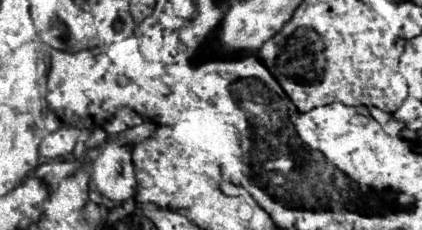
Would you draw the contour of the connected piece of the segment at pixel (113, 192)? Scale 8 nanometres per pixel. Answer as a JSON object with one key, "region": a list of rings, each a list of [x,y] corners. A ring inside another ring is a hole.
{"region":[[[146,122],[128,128],[122,136],[110,140],[100,154],[92,160],[92,182],[100,194],[120,204],[134,196],[136,192],[136,168],[132,166],[132,156],[128,154],[128,142],[138,142],[154,134]]]}

